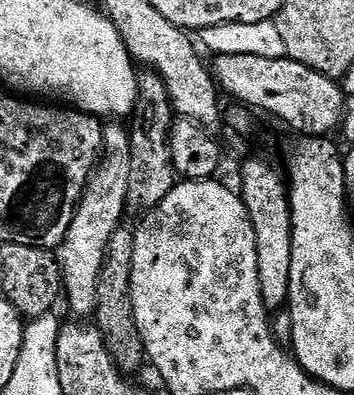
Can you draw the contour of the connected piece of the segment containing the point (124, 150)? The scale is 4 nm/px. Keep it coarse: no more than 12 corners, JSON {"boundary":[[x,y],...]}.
{"boundary":[[130,132],[101,159],[60,247],[73,314],[91,317],[112,232],[127,213]]}

